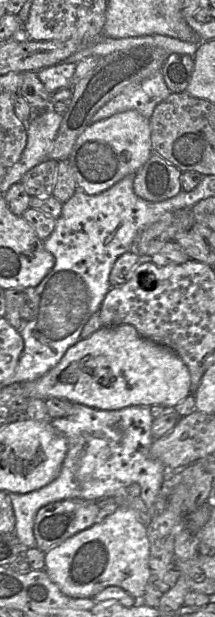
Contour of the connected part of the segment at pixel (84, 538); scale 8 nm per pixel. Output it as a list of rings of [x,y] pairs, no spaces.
[[[115,506],[105,518],[45,553],[45,571],[65,595],[93,598],[109,586],[118,586],[141,601],[152,575],[149,566],[148,526],[127,506]]]

